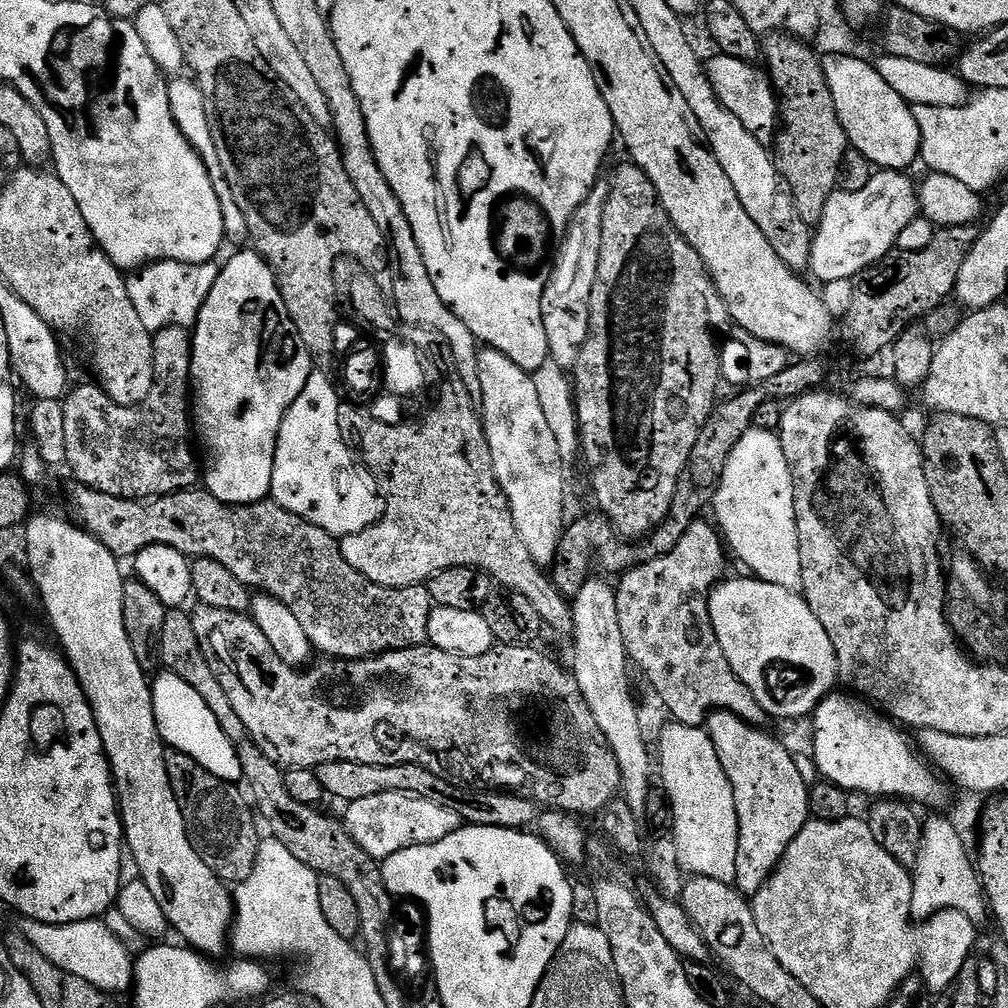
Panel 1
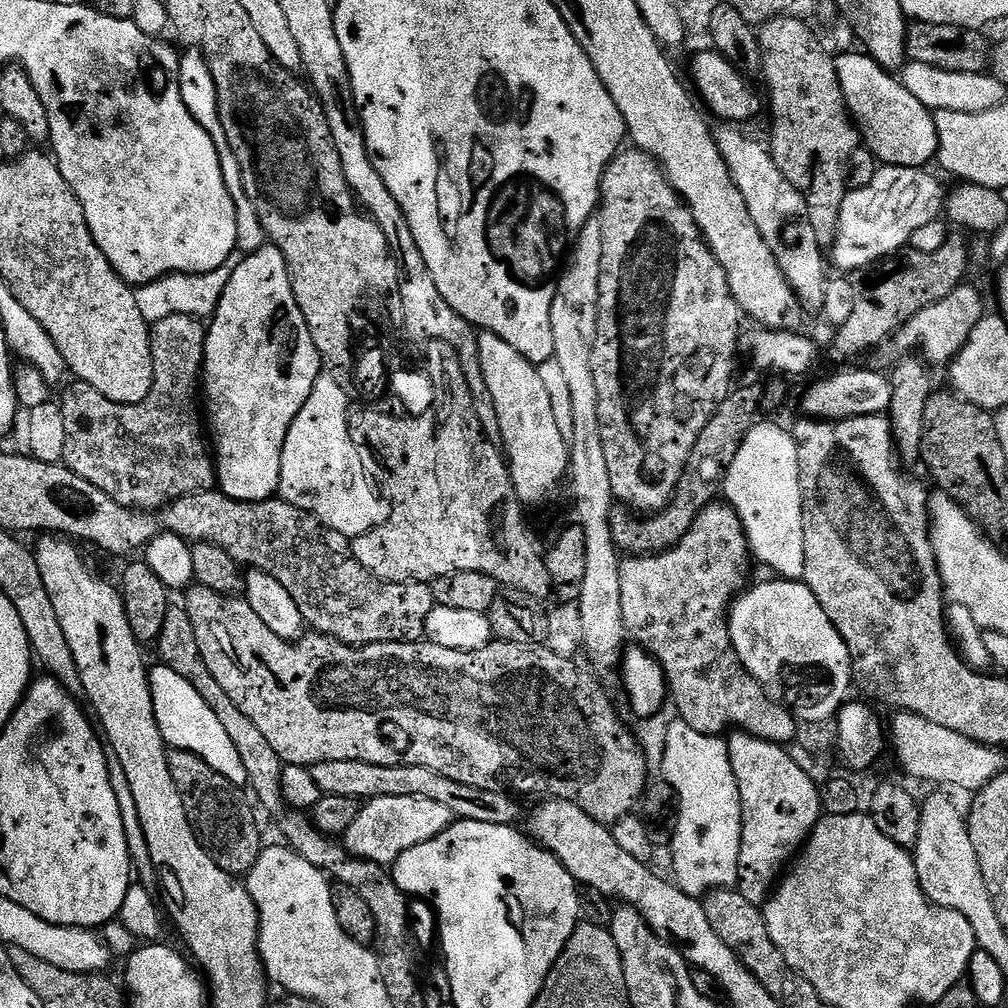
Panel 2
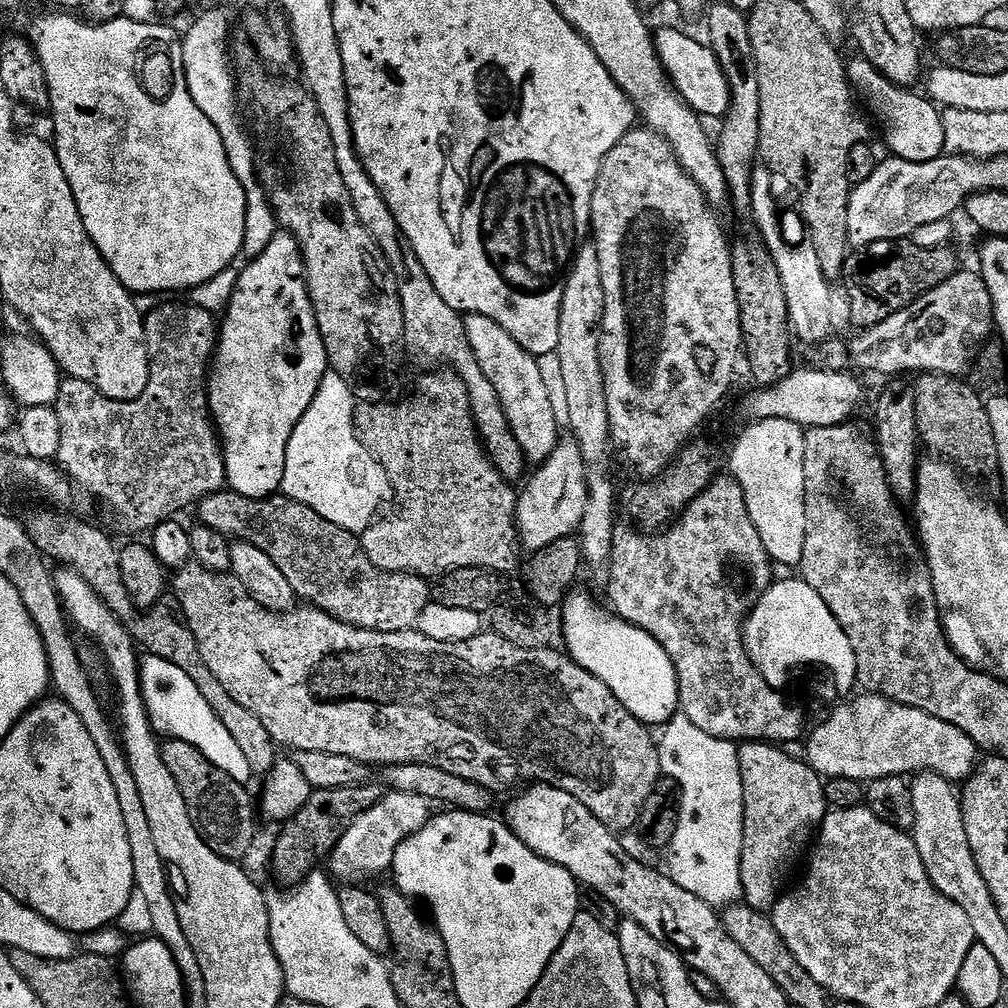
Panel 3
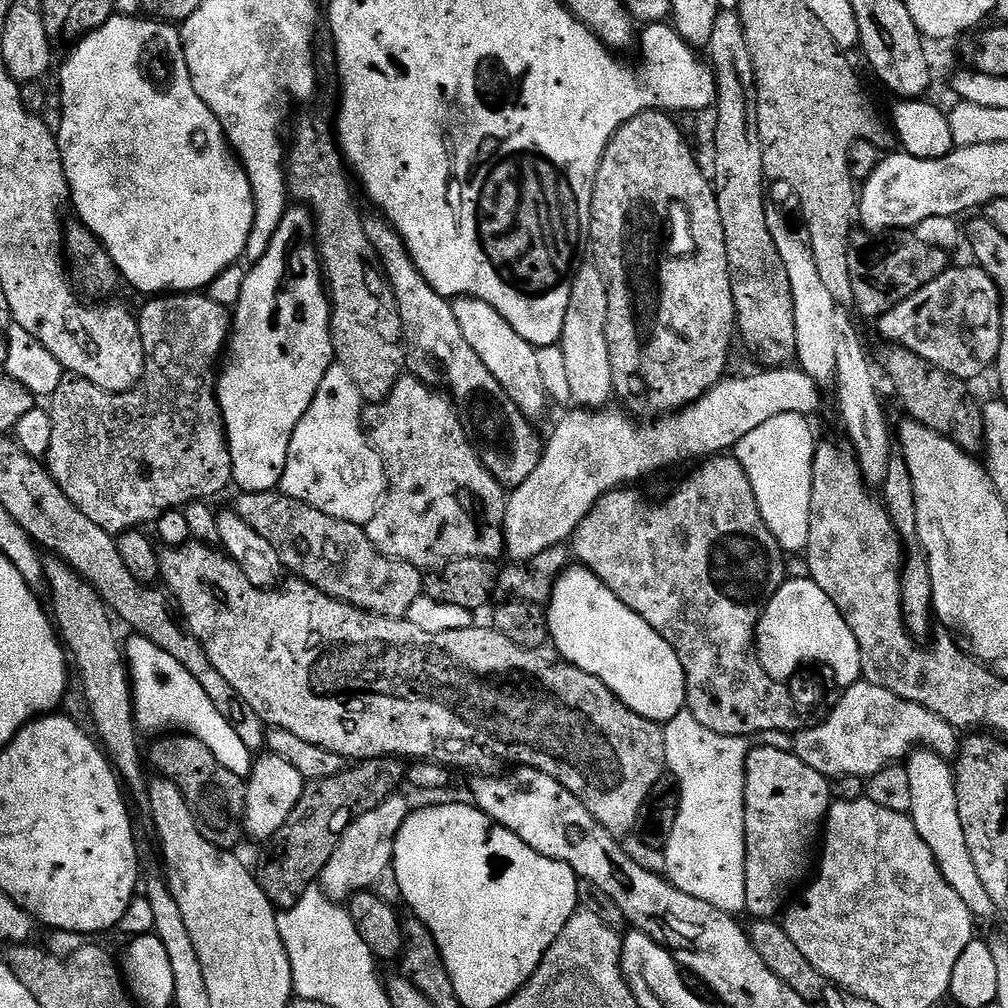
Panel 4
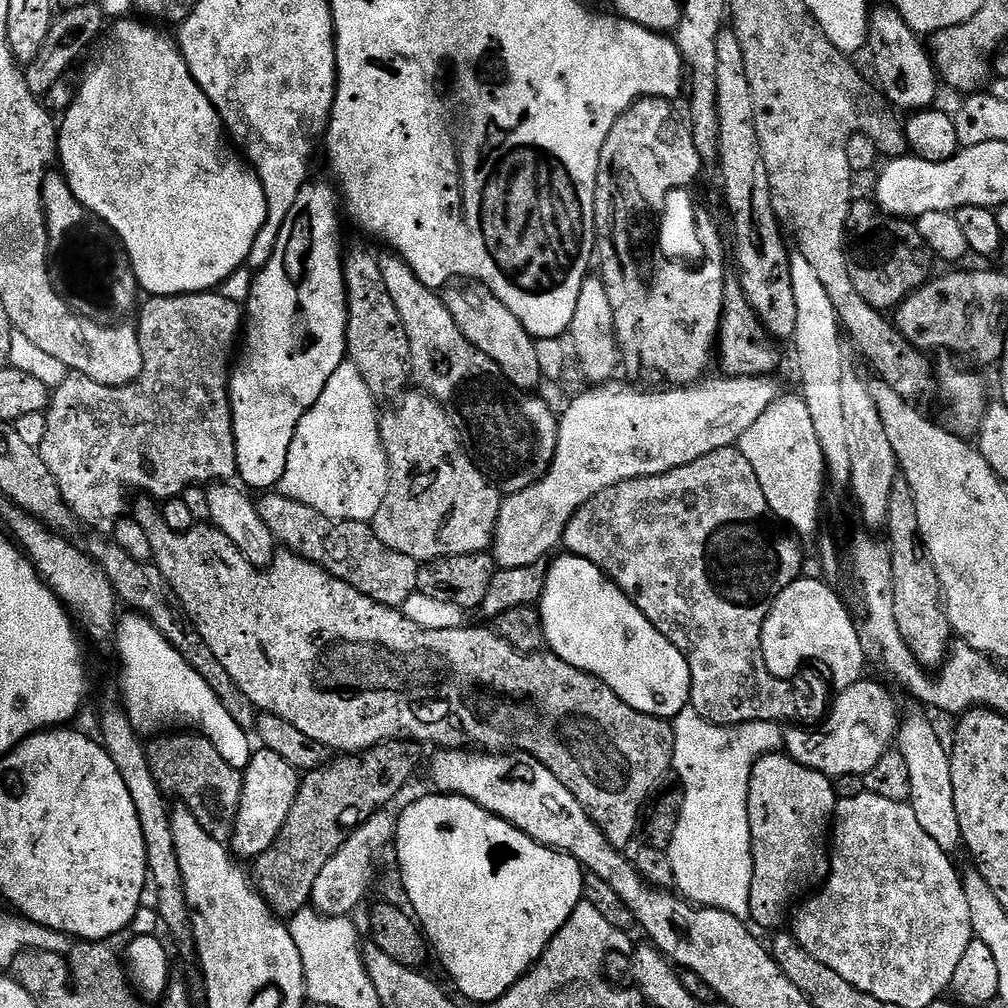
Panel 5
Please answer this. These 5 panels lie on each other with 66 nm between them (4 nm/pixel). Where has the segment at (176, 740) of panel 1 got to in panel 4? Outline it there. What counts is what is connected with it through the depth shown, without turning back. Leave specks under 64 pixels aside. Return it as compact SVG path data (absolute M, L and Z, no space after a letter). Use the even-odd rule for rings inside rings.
M133 635L132 641L126 644L126 663L132 682L132 702L136 706L136 727L141 733L183 734L193 736L202 741L230 770L230 774L247 778L252 774L254 754L238 738L236 728L210 702L210 694L198 686L198 678L178 662L178 658L170 658L166 650L154 646L144 636Z

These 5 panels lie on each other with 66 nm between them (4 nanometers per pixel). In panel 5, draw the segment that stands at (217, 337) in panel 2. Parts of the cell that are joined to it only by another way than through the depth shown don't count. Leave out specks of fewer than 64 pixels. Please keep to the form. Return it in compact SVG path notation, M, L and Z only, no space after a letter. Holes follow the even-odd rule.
M309 182L298 194L298 202L294 202L290 214L286 214L286 222L282 222L282 230L278 234L274 254L270 254L270 262L266 262L266 266L259 269L251 281L252 293L246 305L246 335L243 337L238 359L228 377L228 397L232 407L234 442L236 443L236 470L238 480L241 480L239 483L245 489L264 488L260 490L272 490L279 485L282 474L286 474L286 458L290 454L290 442L294 442L298 422L302 422L302 418L311 410L314 402L318 402L322 390L326 390L326 382L330 382L330 374L334 374L334 370L338 370L338 366L345 363L348 355L348 339L346 338L348 293L344 286L344 261L345 257L342 252L340 256L340 216L336 213L336 196L332 193L330 185Z

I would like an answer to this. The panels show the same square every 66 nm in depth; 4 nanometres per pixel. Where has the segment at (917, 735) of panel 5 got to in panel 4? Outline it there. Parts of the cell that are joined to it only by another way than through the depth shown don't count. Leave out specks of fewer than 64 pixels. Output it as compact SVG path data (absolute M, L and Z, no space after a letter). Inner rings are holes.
M917 750L909 755L906 767L910 774L910 817L918 834L922 834L922 842L930 846L938 866L942 870L942 878L954 886L958 898L966 902L973 917L996 916L994 902L990 902L990 894L986 894L986 886L978 878L978 870L974 870L974 858L970 858L970 850L966 846L966 834L962 826L962 818L958 818L958 798L956 797L956 778L954 768L945 757L931 750Z

